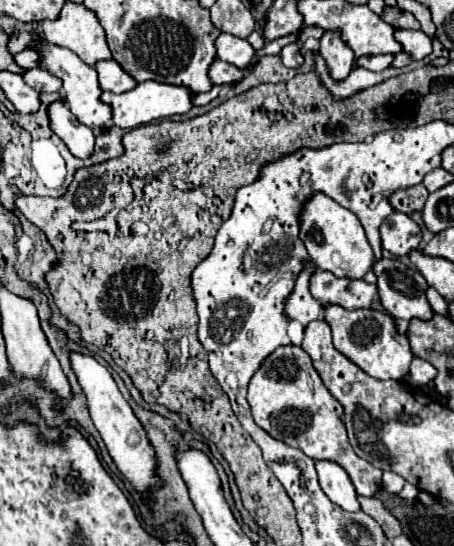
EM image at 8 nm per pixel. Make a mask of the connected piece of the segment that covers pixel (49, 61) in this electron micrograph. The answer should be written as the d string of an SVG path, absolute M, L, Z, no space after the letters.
M47 42L45 44L37 44L33 48L43 54L41 64L47 66L51 74L55 74L57 78L63 80L63 98L65 98L69 110L77 116L77 120L83 122L85 126L89 126L95 136L101 136L105 130L109 130L113 126L113 114L111 114L109 104L105 104L101 100L103 90L101 90L99 80L97 80L97 70L93 66L85 64L79 56L75 56L67 48L61 48L61 46L55 46L55 44L47 44Z

